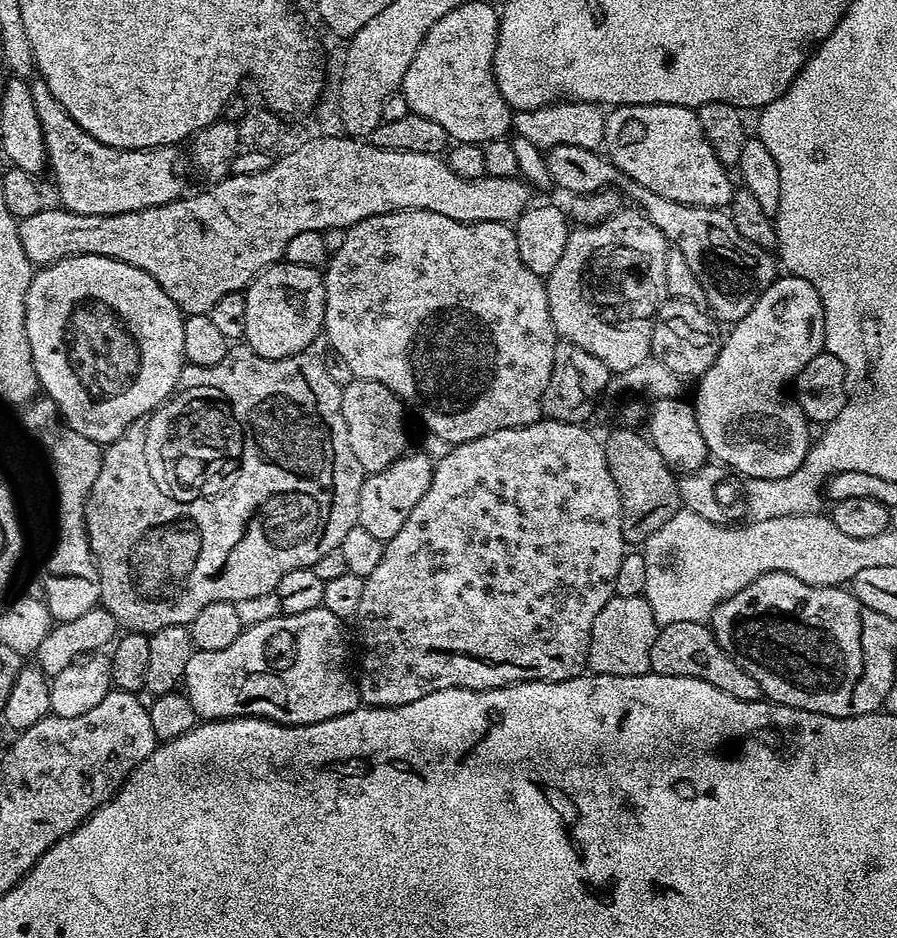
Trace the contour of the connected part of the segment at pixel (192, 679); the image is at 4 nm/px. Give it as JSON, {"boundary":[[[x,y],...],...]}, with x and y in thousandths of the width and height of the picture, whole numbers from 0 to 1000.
{"boundary":[[[360,646],[350,650],[341,650],[341,655],[315,655],[301,659],[301,663],[288,663],[288,667],[279,667],[252,689],[252,693],[230,693],[229,695],[215,694],[212,706],[207,706],[207,719],[203,726],[204,737],[211,744],[212,752],[219,758],[224,769],[230,768],[260,768],[266,763],[287,763],[293,768],[303,768],[308,772],[349,772],[350,770],[363,770],[368,765],[377,765],[381,761],[390,761],[395,756],[402,754],[401,731],[395,720],[395,712],[384,708],[388,704],[388,682],[384,679],[385,662],[377,660],[368,650]]]}

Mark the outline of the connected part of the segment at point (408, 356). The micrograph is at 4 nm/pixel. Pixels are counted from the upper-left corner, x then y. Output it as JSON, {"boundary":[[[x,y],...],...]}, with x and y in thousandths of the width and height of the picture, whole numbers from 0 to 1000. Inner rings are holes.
{"boundary":[[[454,222],[447,226],[431,226],[430,228],[421,228],[417,232],[408,232],[404,237],[399,237],[394,243],[386,246],[386,255],[382,256],[381,262],[377,268],[369,270],[366,280],[359,290],[361,304],[363,305],[363,330],[361,332],[360,357],[366,357],[366,367],[371,376],[381,382],[381,386],[386,386],[386,390],[392,396],[394,402],[398,405],[411,405],[412,407],[421,407],[426,412],[430,412],[430,416],[435,416],[446,426],[450,428],[456,436],[459,435],[468,442],[468,448],[487,465],[491,469],[496,469],[496,474],[507,475],[509,473],[518,473],[528,467],[537,467],[542,463],[551,463],[551,458],[564,458],[565,456],[581,456],[588,452],[595,452],[604,443],[604,420],[609,416],[609,407],[613,407],[613,394],[618,394],[618,377],[620,376],[620,368],[622,359],[620,349],[615,345],[613,339],[613,326],[611,325],[611,305],[610,302],[601,294],[595,292],[595,288],[586,288],[586,284],[580,277],[577,271],[577,254],[575,253],[575,244],[566,237],[528,237],[527,239],[516,239],[506,232],[497,232],[497,228],[484,228],[484,224],[466,224],[465,222]]]}

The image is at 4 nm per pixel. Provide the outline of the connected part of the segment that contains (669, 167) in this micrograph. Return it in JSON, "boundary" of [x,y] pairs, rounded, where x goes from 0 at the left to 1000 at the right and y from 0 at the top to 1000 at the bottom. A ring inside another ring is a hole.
{"boundary":[[[692,111],[683,114],[677,120],[673,129],[673,151],[671,158],[688,181],[697,183],[707,194],[720,198],[720,203],[729,203],[729,207],[734,207],[738,211],[747,211],[747,215],[760,215],[771,222],[802,222],[807,224],[810,223],[812,216],[816,214],[818,192],[816,196],[815,190],[812,189],[815,188],[813,180],[808,179],[805,173],[800,173],[800,164],[796,164],[796,160],[792,156],[792,151],[787,147],[787,143],[783,139],[783,134],[778,130],[778,126],[773,116],[761,115],[755,111]]]}

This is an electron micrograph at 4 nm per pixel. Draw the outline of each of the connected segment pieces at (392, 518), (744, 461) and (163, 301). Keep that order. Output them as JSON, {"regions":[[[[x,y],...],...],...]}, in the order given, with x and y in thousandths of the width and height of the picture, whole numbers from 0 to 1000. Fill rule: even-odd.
{"regions":[[[[456,481],[439,491],[430,501],[407,506],[404,522],[399,527],[399,557],[417,574],[433,577],[448,565],[448,557],[457,552],[457,544],[466,539],[470,527],[479,519],[484,498],[483,487],[473,482]]],[[[877,292],[866,293],[865,300],[849,312],[845,318],[845,322],[841,322],[841,326],[836,326],[836,335],[832,335],[832,339],[827,339],[822,345],[815,346],[810,353],[812,359],[809,357],[806,359],[796,386],[786,394],[784,401],[779,402],[777,409],[780,410],[776,414],[776,426],[774,425],[778,458],[783,458],[783,467],[787,467],[789,485],[810,497],[817,504],[826,503],[829,510],[834,512],[876,510],[881,505],[885,505],[885,501],[890,501],[894,497],[903,477],[903,464],[901,465],[903,449],[896,443],[895,437],[887,432],[884,419],[881,417],[881,410],[894,394],[894,390],[899,390],[899,386],[903,386],[903,382],[907,382],[913,375],[920,374],[919,357],[921,356],[921,348],[919,346],[919,327],[912,318],[912,309],[907,309],[907,305],[903,305],[903,301],[899,301],[899,296],[890,296]]],[[[79,273],[66,277],[64,281],[50,281],[37,293],[33,309],[29,313],[29,360],[33,360],[33,377],[38,382],[38,394],[45,404],[48,421],[57,426],[65,436],[72,452],[87,463],[100,467],[106,473],[119,475],[139,461],[152,448],[158,448],[167,439],[174,438],[197,417],[201,409],[201,397],[207,391],[203,373],[203,352],[206,334],[201,332],[190,313],[158,288],[140,279],[113,273]]]]}

